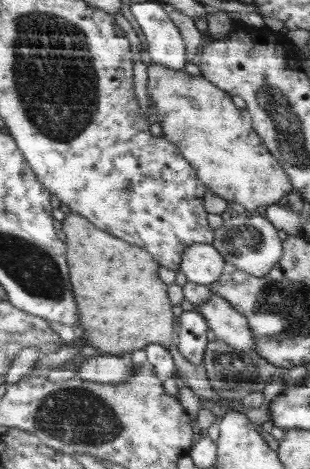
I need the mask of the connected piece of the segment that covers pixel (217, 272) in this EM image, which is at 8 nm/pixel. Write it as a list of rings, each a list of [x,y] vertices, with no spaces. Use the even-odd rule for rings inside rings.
[[[198,243],[185,250],[178,272],[184,274],[187,282],[209,286],[228,269],[225,257],[213,244]]]

